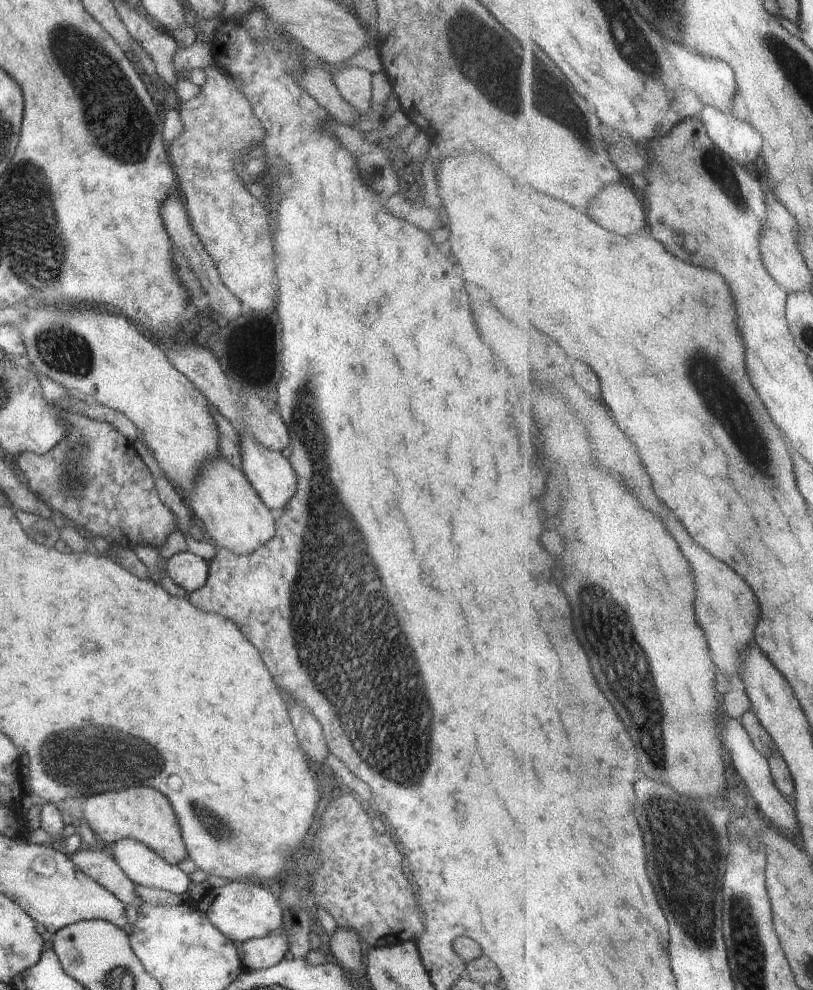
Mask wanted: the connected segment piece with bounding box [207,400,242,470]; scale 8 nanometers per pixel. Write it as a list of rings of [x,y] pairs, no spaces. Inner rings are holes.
[[[210,400],[207,401],[210,414],[212,414],[214,424],[216,424],[216,428],[218,429],[221,457],[223,457],[228,464],[232,464],[234,468],[241,470],[242,461],[240,460],[240,436],[238,436],[238,427],[231,421],[226,420],[226,418],[210,404]]]

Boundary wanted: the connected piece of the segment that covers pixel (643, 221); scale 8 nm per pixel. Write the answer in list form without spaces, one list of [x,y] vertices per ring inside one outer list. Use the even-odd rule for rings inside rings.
[[[610,184],[600,194],[600,200],[592,204],[590,216],[598,224],[604,224],[604,228],[624,230],[626,234],[640,232],[648,226],[644,204],[626,184]]]

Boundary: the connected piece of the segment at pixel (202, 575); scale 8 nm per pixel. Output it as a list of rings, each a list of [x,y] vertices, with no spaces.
[[[189,551],[171,556],[165,564],[168,576],[176,586],[187,590],[188,594],[200,590],[208,578],[209,563]]]

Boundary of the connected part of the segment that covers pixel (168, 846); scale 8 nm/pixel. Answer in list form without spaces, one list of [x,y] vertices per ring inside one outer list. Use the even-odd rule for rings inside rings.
[[[134,786],[118,792],[104,792],[83,798],[81,803],[84,807],[81,818],[87,821],[102,843],[113,844],[122,838],[134,839],[145,844],[171,865],[177,865],[188,858],[178,818],[168,798],[153,788]]]

